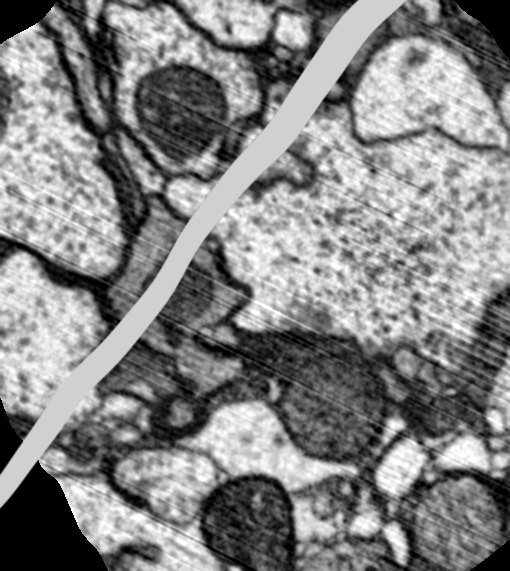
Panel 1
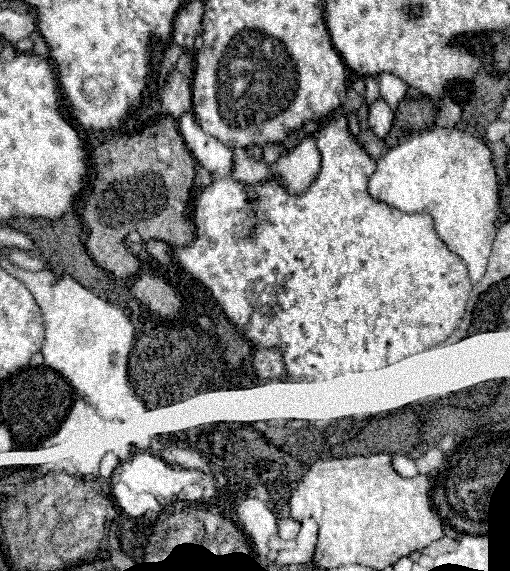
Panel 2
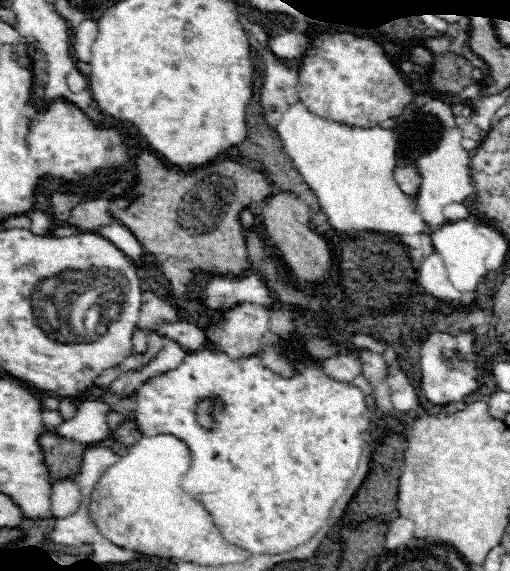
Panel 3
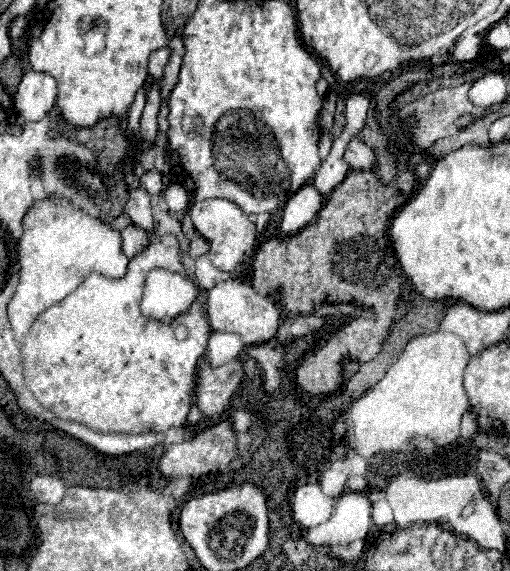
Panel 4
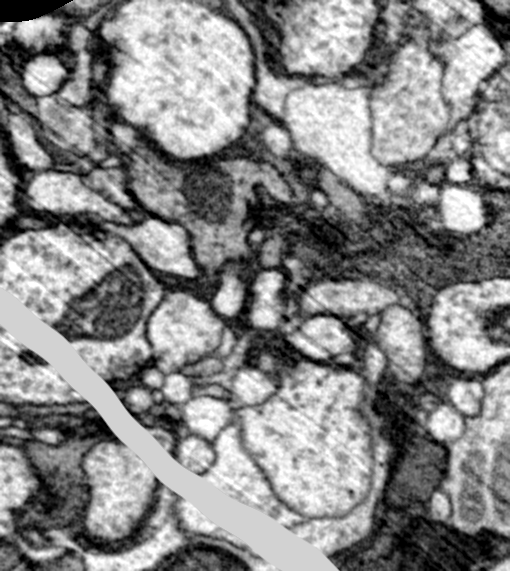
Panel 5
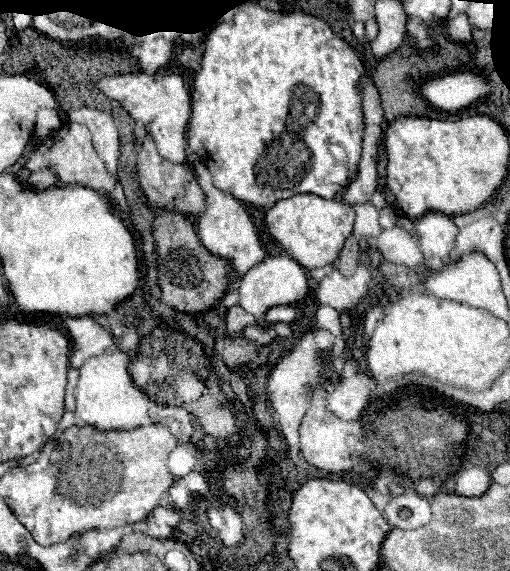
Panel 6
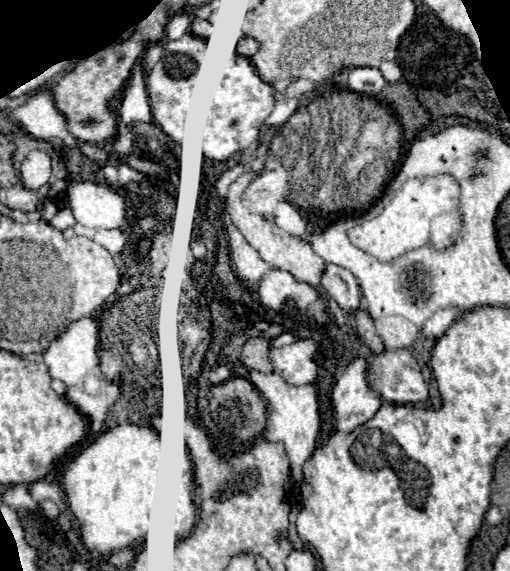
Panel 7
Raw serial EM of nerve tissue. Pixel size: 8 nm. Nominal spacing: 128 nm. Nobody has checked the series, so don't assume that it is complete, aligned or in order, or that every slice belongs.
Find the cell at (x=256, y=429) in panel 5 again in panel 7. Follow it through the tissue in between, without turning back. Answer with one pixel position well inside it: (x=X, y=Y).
(x=404, y=224)

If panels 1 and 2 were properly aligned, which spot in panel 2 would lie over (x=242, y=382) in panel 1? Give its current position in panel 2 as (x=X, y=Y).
(x=122, y=296)

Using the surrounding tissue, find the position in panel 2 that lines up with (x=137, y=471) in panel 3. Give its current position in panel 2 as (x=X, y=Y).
(x=410, y=165)

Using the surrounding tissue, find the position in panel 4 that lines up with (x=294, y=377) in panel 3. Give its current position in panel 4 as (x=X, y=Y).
(x=199, y=374)

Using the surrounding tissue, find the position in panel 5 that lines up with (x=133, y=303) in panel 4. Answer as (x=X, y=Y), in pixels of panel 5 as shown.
(x=263, y=416)

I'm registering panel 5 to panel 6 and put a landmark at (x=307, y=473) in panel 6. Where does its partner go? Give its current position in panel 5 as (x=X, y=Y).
(x=420, y=308)

